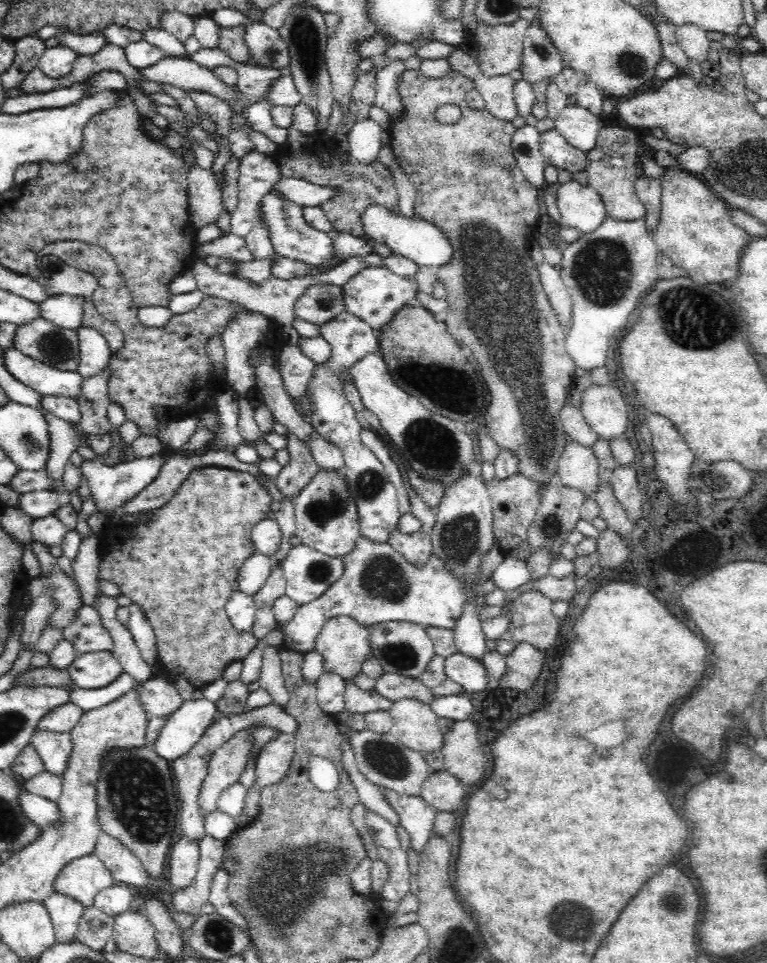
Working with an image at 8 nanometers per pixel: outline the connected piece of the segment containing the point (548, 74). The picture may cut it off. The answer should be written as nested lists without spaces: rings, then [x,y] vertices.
[[[540,18],[531,22],[527,28],[523,45],[523,59],[520,71],[530,84],[553,78],[565,68],[560,51],[540,25]]]

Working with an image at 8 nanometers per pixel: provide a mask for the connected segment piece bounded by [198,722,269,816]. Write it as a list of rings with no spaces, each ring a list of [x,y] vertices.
[[[254,722],[246,728],[240,728],[214,752],[198,797],[198,804],[203,816],[216,808],[220,794],[228,786],[239,782],[239,778],[248,764],[253,745],[253,732],[266,727],[269,726],[263,722]]]

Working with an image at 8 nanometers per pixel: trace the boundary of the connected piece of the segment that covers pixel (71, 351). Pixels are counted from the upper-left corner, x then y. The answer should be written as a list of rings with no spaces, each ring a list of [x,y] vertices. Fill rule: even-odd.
[[[45,318],[17,327],[13,346],[21,353],[60,370],[76,371],[80,362],[77,331],[60,328]]]

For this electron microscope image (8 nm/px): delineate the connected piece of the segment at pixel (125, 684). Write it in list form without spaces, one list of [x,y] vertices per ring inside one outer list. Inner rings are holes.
[[[122,670],[114,682],[100,686],[100,688],[80,688],[72,684],[69,692],[70,700],[84,712],[88,712],[114,702],[122,694],[126,694],[128,688],[132,688],[132,678],[126,671]]]

